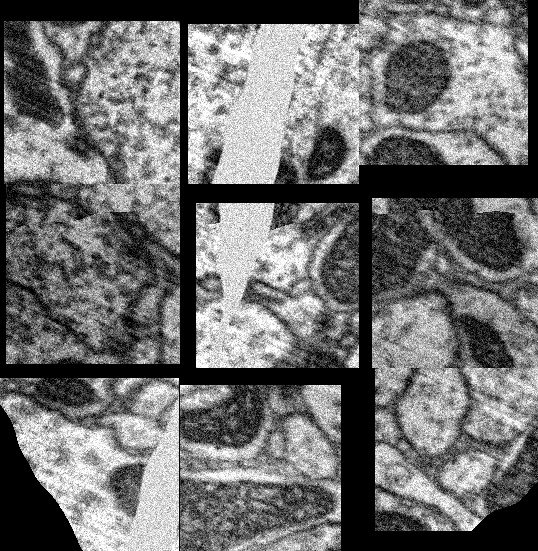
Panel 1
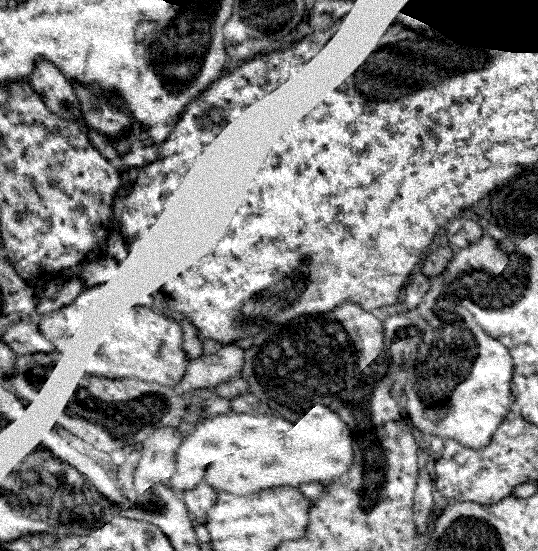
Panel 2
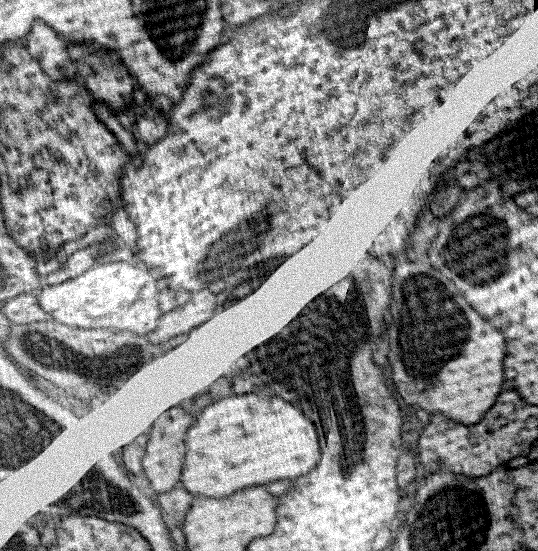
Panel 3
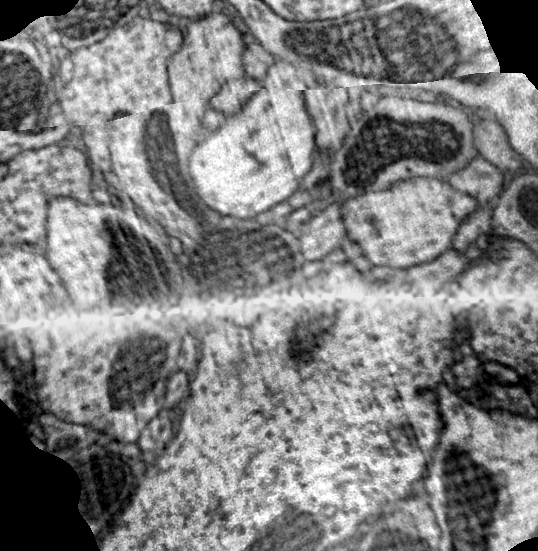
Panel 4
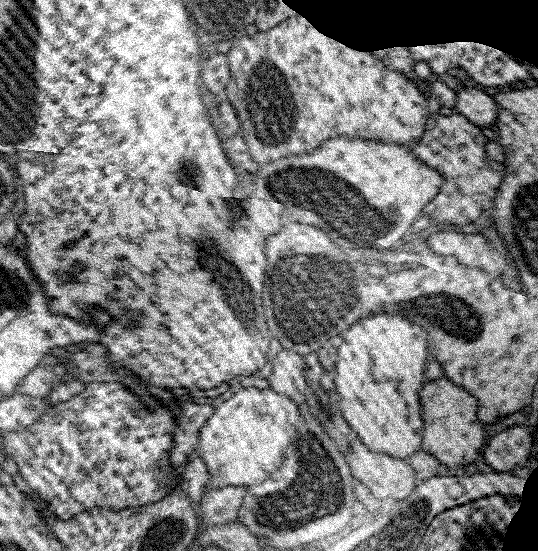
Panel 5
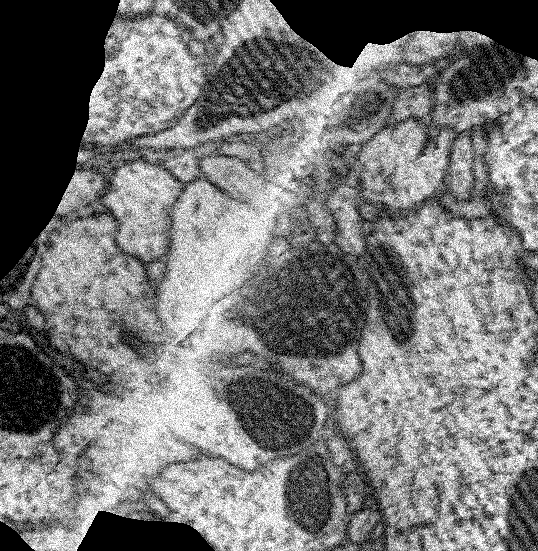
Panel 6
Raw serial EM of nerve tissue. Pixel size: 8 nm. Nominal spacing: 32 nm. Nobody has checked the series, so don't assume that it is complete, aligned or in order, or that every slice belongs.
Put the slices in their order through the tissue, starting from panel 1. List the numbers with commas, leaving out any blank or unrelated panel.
1, 5, 4, 2, 3, 6

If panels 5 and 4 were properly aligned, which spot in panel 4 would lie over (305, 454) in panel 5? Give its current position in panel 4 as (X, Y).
(367, 173)

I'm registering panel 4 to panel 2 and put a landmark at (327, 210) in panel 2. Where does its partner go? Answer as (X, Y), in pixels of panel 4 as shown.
(300, 403)

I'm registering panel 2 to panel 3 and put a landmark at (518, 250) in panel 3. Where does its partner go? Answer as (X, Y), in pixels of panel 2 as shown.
(537, 283)

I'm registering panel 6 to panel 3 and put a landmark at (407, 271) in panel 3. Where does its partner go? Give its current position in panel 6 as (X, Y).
(317, 414)

